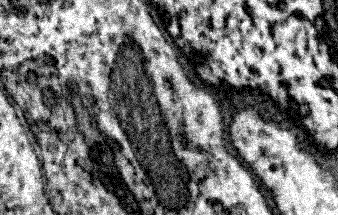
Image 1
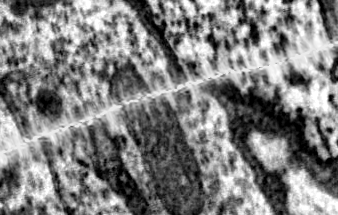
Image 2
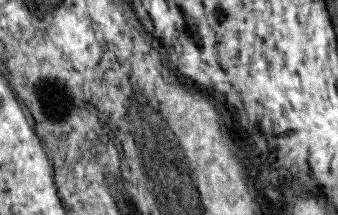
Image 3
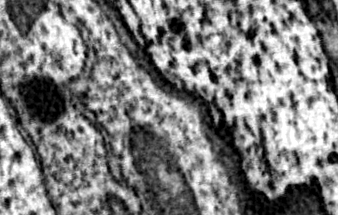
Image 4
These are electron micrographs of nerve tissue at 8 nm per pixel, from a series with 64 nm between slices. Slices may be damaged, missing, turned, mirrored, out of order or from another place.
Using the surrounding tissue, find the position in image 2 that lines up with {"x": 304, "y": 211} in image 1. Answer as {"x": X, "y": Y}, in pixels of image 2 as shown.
{"x": 307, "y": 208}

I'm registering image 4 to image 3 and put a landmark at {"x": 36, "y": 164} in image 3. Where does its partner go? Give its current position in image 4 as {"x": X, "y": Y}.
{"x": 23, "y": 164}

